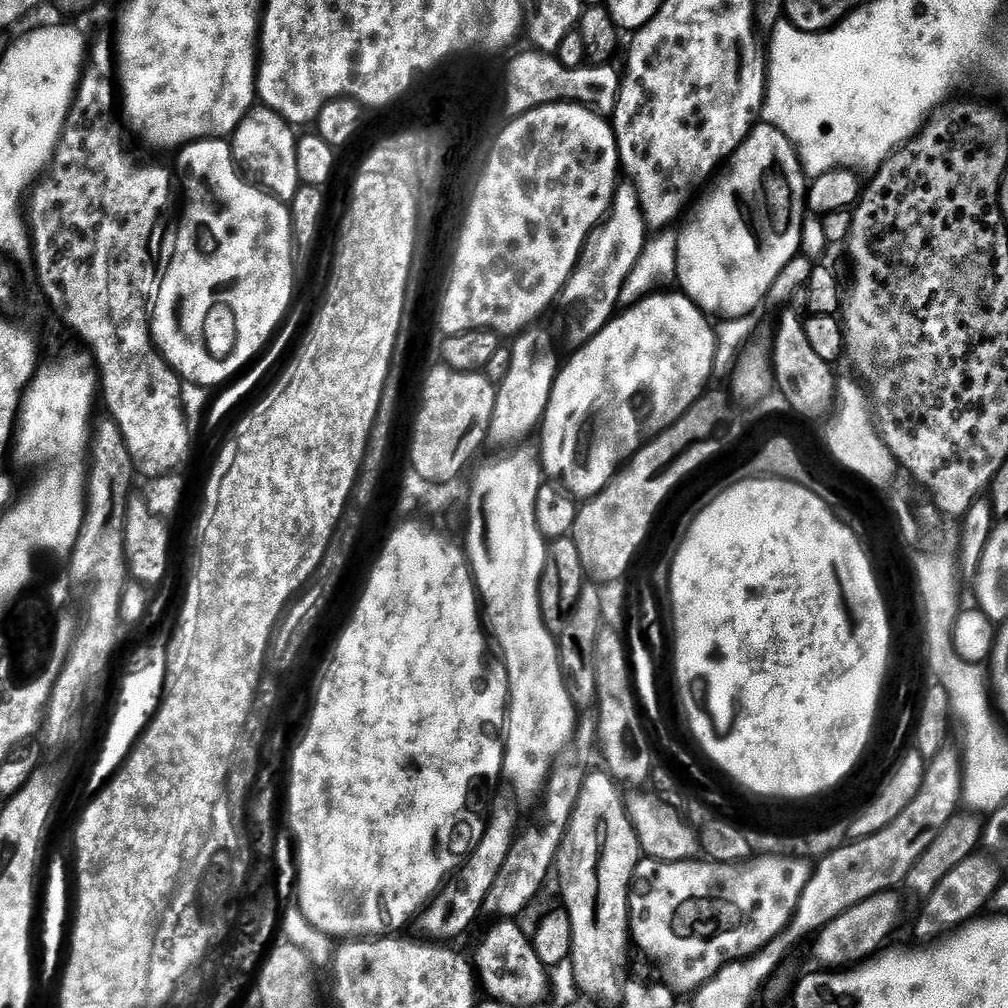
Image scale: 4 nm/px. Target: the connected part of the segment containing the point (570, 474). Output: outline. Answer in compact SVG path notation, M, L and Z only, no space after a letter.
M661 290L655 294L647 295L632 307L625 307L619 314L613 315L607 326L597 336L585 339L585 344L569 360L567 357L566 363L561 367L560 375L556 377L556 385L553 386L550 394L548 409L542 421L544 442L538 446L540 461L544 466L545 473L553 481L563 484L577 498L597 496L615 478L617 472L640 451L646 440L644 432L652 432L648 434L665 432L670 425L678 422L678 418L682 418L682 414L686 414L686 410L690 410L690 406L694 406L696 400L704 395L709 387L708 379L713 379L714 376L716 349L718 347L718 332L714 324L712 328L711 322L713 323L704 309L700 308L689 296L684 295L683 291Z

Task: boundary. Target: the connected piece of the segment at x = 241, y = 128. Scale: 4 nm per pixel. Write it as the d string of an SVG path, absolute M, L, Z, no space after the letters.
M263 106L253 107L242 118L230 137L232 155L243 175L253 184L271 192L277 200L291 202L301 186L298 174L298 132L293 125L282 119L274 110Z

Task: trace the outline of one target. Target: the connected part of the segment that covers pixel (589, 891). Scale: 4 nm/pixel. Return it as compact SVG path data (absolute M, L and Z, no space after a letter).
M589 771L578 794L578 802L574 806L574 814L568 823L564 841L556 855L554 869L555 875L560 875L560 896L564 899L562 908L567 912L572 927L572 976L576 979L577 986L584 991L581 993L598 996L606 1003L614 1005L621 999L620 959L627 954L628 944L630 946L628 891L632 889L634 870L642 859L640 839L632 825L632 819L628 816L625 797L620 797L620 791L621 785L607 771Z

